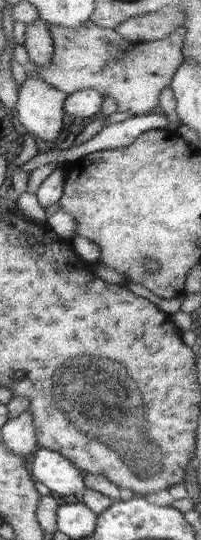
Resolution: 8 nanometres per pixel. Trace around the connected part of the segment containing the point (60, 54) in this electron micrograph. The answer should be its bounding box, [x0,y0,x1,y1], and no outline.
[26,19,184,116]

